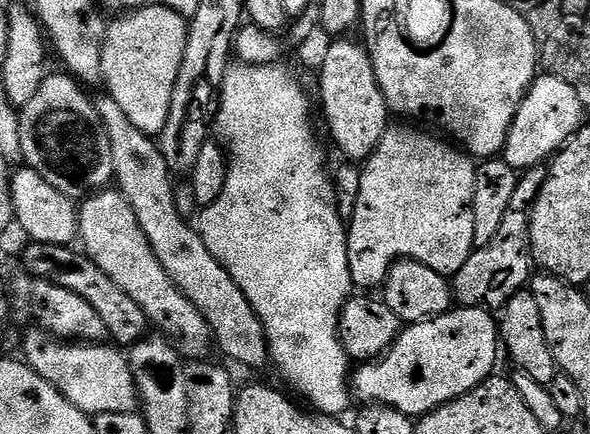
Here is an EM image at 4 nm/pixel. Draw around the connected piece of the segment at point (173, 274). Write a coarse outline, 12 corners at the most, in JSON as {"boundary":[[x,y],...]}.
{"boundary":[[94,95],[114,185],[217,350],[269,362],[245,292],[174,199],[158,141]]}

